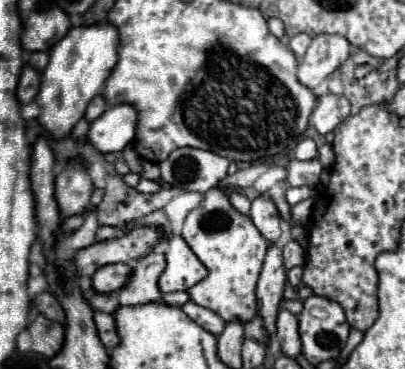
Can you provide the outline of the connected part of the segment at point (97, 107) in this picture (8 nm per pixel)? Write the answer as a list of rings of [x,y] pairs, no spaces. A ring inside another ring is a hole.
[[[95,96],[95,98],[89,102],[89,106],[87,106],[85,118],[91,122],[91,120],[95,120],[97,116],[101,116],[105,108],[107,108],[107,102],[105,102],[105,98],[103,98],[103,96]]]

